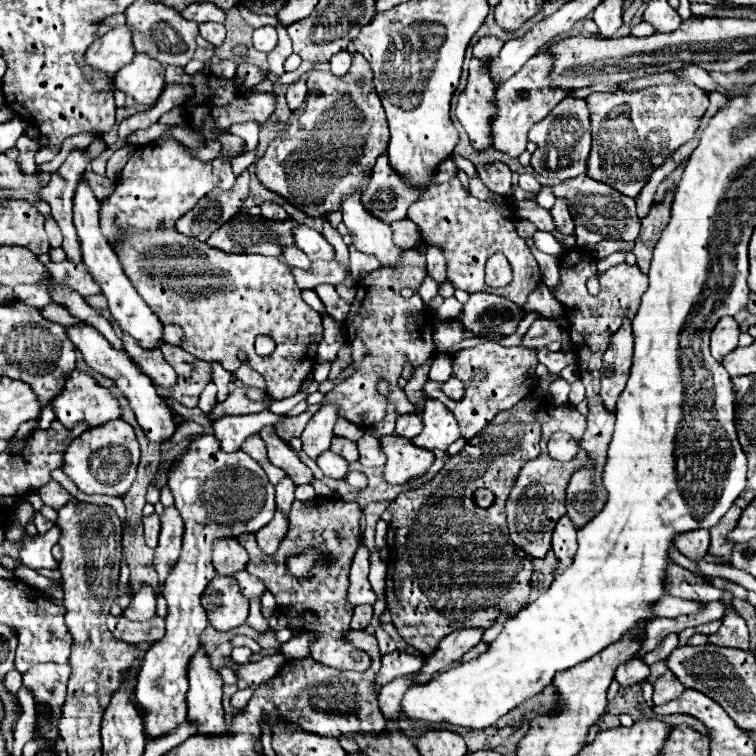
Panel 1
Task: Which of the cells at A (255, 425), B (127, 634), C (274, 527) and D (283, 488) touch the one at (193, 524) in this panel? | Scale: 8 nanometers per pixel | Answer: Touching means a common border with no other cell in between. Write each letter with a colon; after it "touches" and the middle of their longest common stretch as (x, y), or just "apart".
A: touches (221, 447)
B: touches (164, 632)
C: touches (267, 523)
D: touches (275, 497)

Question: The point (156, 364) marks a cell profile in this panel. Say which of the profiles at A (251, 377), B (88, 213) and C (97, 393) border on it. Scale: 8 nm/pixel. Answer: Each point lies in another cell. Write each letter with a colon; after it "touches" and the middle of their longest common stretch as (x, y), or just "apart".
A: apart
B: touches (139, 343)
C: apart

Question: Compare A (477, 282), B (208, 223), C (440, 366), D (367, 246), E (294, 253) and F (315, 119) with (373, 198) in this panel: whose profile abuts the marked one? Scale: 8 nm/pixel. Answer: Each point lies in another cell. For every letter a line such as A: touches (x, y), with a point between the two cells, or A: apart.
A: touches (412, 203)
B: apart
C: apart
D: touches (371, 212)
E: apart
F: touches (376, 162)

